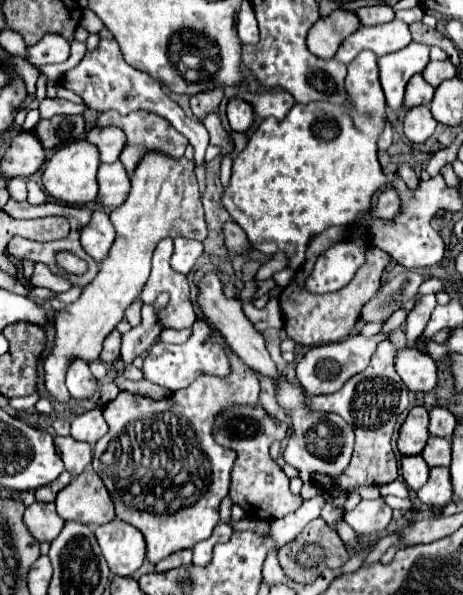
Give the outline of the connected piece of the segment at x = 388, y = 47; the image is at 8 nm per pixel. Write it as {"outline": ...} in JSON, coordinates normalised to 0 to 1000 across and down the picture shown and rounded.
{"outline":[[[849,32],[832,42],[810,42],[810,45],[775,45],[762,59],[754,59],[732,86],[728,86],[728,99],[741,103],[745,109],[758,106],[784,82],[801,82],[810,92],[836,92],[836,89],[853,89],[870,79],[879,79],[888,72],[888,55],[883,45],[862,35]]]}

